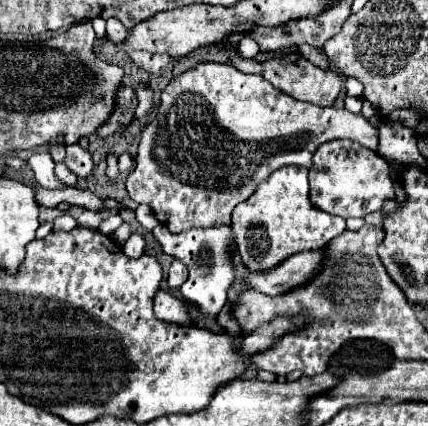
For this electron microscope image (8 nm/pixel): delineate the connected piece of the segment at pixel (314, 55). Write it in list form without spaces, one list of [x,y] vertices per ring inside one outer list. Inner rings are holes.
[[[300,46],[300,52],[302,52],[312,64],[316,64],[318,68],[324,68],[324,70],[330,68],[330,62],[328,62],[328,58],[326,58],[326,54],[324,54],[322,50],[316,50],[316,48],[312,48],[312,46]]]

